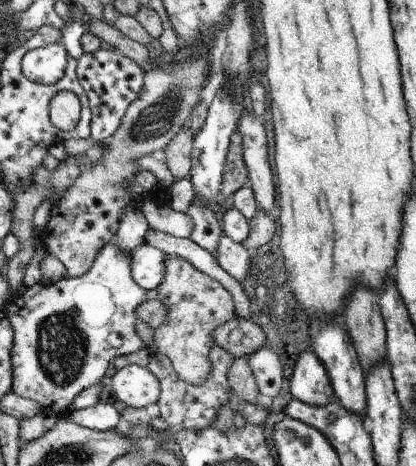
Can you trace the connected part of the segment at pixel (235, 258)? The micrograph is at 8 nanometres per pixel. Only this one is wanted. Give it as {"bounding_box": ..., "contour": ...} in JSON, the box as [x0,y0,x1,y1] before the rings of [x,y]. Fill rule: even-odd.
{"bounding_box":[213,234,252,282],"contour":[[[216,234],[219,241],[217,254],[213,254],[217,264],[236,281],[243,282],[249,275],[251,269],[252,251],[246,249],[245,245],[236,243],[227,235]]]}

